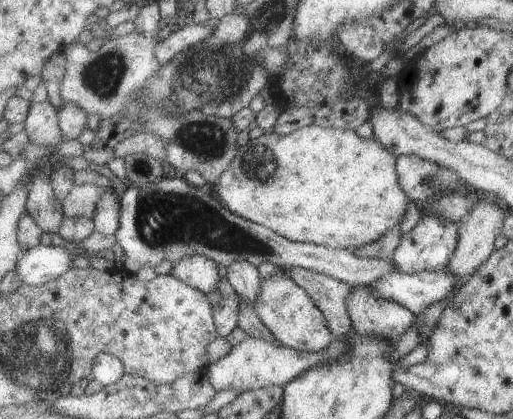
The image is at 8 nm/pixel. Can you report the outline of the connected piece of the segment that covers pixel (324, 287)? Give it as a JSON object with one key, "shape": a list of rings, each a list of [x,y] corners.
{"shape":[[[302,267],[287,268],[286,273],[304,287],[323,310],[334,336],[343,337],[351,333],[354,327],[348,297],[352,285]]]}

